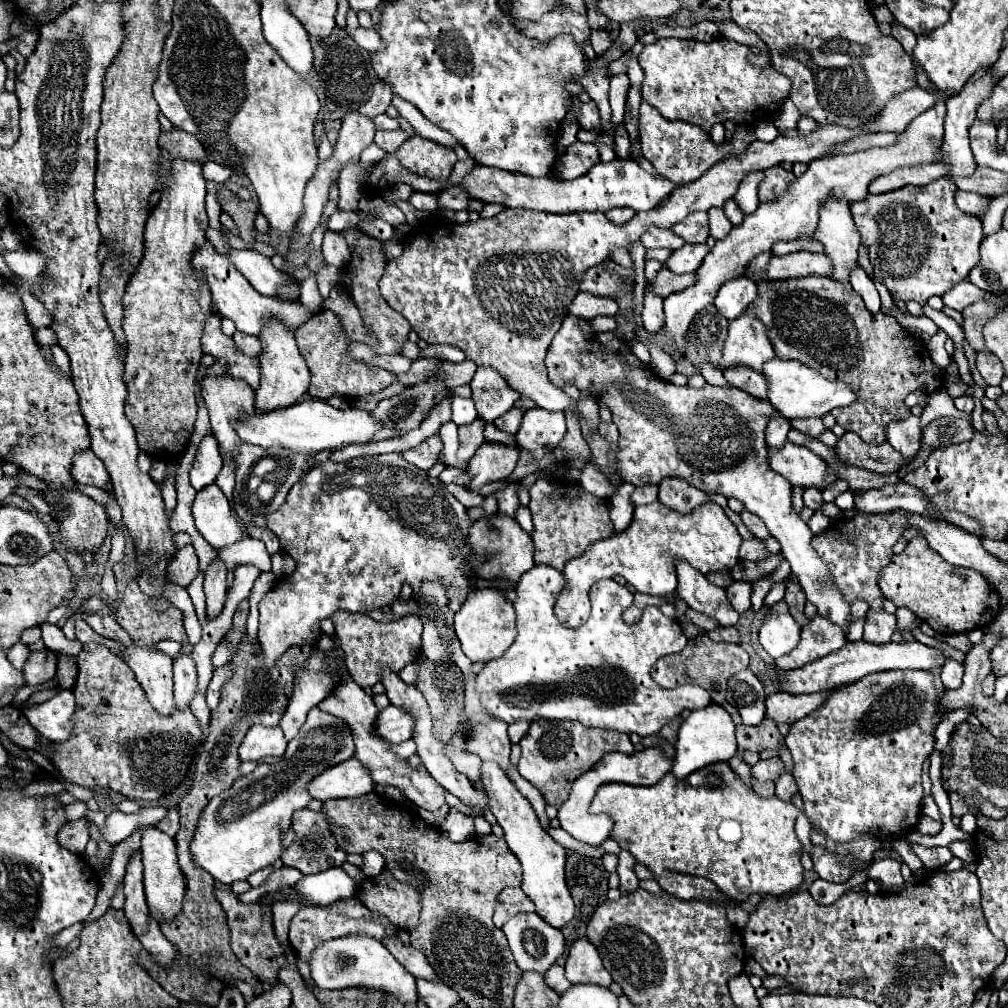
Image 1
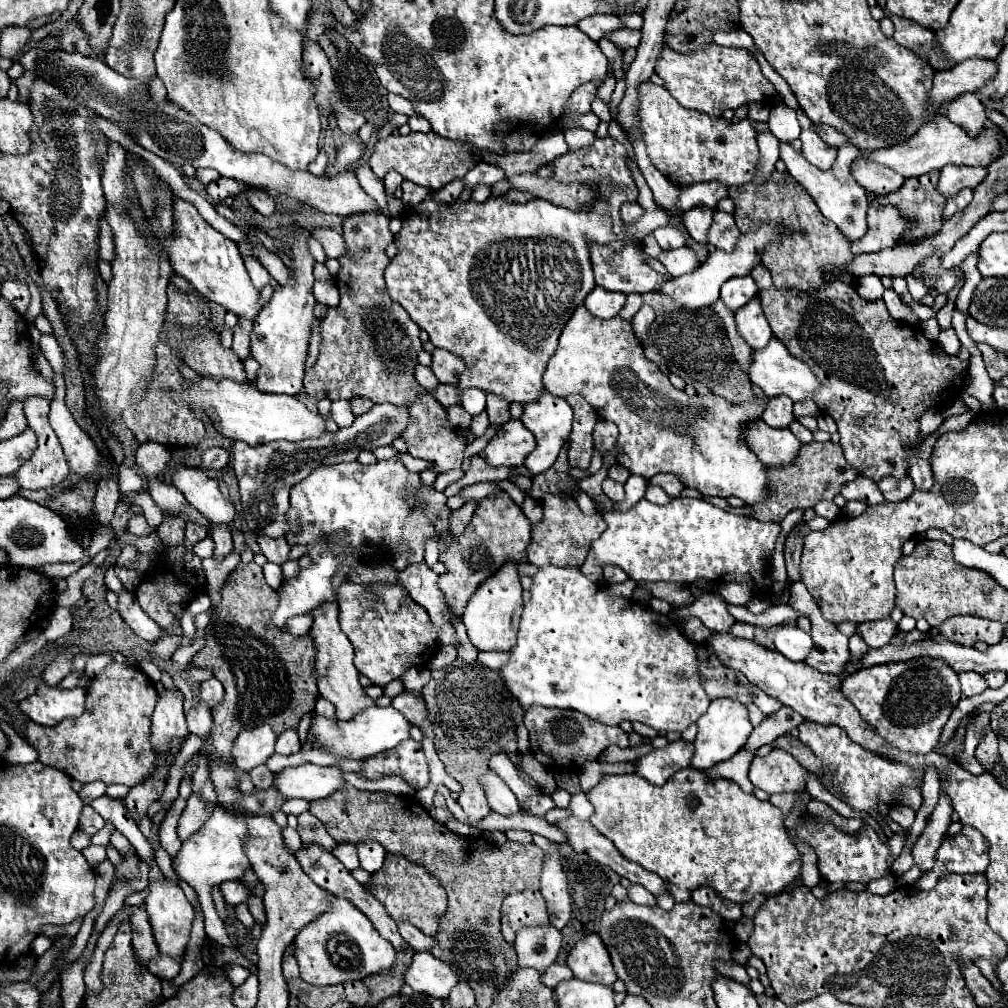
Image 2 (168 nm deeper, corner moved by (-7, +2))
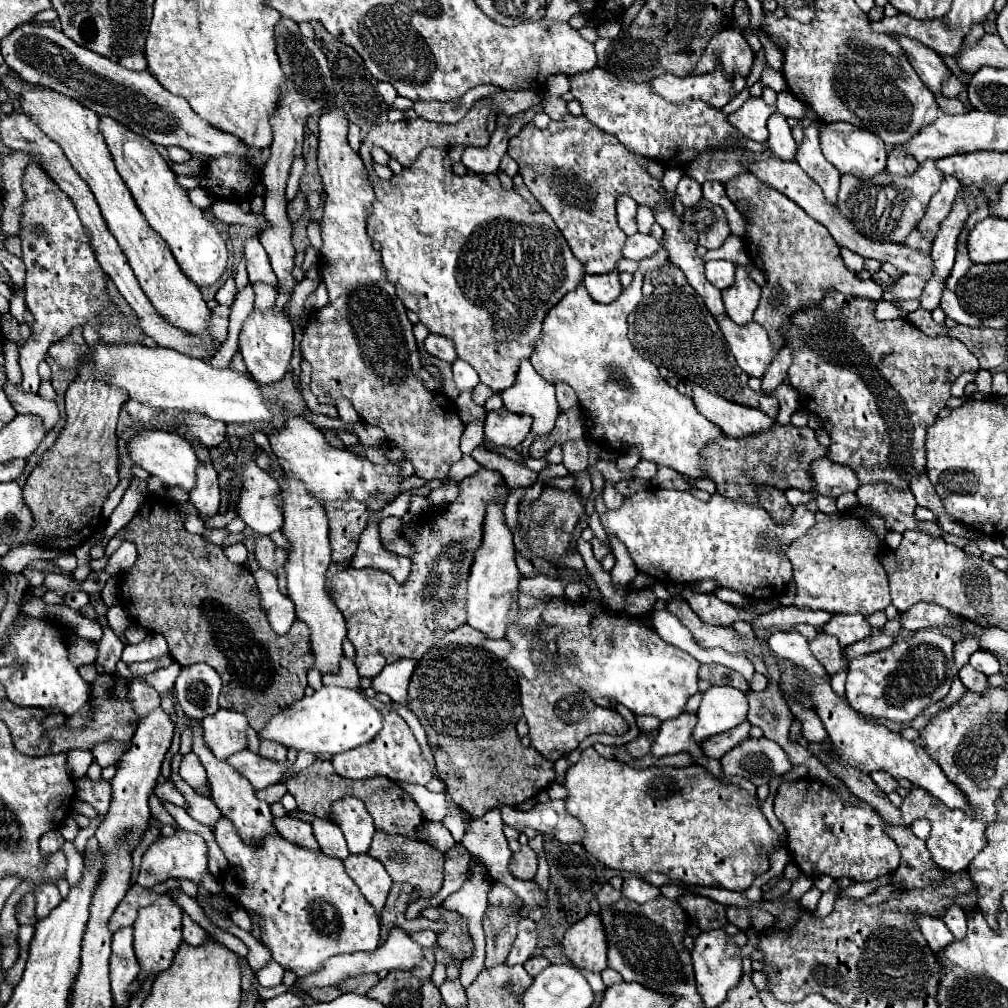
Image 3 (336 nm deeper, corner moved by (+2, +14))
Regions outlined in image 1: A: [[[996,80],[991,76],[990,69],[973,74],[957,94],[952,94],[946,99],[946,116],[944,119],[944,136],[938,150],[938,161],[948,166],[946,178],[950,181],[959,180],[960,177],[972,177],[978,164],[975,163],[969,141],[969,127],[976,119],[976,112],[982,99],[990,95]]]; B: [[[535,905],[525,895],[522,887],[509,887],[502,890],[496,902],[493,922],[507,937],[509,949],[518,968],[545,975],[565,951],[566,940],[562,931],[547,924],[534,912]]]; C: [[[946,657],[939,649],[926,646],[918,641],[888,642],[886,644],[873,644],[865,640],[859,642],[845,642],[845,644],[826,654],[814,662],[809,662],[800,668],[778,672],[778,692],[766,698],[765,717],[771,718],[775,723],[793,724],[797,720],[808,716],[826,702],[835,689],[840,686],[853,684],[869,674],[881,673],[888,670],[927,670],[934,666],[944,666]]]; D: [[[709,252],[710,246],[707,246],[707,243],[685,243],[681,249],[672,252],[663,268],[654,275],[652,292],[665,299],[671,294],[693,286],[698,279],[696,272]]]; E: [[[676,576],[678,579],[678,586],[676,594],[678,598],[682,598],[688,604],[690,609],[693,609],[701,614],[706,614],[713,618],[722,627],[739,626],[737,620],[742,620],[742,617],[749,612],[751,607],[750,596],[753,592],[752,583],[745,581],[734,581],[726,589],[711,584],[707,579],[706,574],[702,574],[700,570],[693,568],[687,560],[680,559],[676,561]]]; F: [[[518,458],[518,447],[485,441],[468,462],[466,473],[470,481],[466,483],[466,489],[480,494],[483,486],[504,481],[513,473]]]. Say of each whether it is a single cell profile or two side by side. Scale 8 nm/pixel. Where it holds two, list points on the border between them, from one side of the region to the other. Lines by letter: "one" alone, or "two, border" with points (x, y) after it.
A: one
B: two, border (533, 911), (521, 911), (513, 915), (500, 929)
C: two, border (834, 689), (827, 688), (819, 692), (798, 694), (779, 691)
D: two, border (663, 265), (675, 273), (687, 273), (690, 271), (695, 273)
E: two, border (727, 589), (728, 601), (741, 617)
F: one

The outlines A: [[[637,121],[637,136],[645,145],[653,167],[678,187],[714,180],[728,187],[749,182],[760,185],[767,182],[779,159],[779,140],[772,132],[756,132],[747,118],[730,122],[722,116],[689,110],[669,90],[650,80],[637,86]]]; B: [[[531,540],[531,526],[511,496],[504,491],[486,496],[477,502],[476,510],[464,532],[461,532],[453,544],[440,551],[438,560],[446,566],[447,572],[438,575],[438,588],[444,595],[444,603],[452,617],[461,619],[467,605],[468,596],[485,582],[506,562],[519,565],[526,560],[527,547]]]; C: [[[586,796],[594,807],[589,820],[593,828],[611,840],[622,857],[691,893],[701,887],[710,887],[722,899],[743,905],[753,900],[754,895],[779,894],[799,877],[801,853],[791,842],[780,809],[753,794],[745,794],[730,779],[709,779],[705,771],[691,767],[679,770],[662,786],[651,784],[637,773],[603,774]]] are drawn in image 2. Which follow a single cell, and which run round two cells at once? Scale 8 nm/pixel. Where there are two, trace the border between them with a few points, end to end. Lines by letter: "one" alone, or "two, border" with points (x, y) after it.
A: two, border (756, 132), (754, 139), (758, 149), (758, 160), (754, 181)
B: one
C: one

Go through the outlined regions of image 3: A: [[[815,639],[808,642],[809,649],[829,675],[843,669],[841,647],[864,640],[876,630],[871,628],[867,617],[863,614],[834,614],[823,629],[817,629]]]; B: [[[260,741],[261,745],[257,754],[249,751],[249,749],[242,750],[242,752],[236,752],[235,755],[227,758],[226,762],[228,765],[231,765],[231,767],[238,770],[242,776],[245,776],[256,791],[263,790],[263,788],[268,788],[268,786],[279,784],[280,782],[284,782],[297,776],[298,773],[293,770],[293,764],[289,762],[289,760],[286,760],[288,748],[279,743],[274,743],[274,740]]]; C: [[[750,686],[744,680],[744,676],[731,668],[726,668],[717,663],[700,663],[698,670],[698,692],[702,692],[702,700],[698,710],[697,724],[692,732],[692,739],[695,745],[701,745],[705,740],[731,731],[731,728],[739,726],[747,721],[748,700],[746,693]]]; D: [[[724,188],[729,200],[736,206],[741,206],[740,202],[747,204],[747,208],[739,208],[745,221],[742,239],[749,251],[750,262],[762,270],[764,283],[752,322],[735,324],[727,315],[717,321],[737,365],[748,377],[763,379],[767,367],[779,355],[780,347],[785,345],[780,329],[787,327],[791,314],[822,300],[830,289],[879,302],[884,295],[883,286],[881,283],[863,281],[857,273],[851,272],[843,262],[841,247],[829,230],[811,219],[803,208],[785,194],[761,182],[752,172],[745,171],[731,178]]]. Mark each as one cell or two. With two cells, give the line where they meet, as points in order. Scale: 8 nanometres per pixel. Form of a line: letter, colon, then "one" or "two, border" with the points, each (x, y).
A: two, border (821, 631), (831, 633), (838, 640), (840, 647)
B: two, border (258, 752), (263, 758), (285, 760)
C: two, border (702, 692), (714, 685), (730, 685), (745, 693)
D: two, border (753, 321), (760, 323), (766, 329), (767, 335), (779, 347)

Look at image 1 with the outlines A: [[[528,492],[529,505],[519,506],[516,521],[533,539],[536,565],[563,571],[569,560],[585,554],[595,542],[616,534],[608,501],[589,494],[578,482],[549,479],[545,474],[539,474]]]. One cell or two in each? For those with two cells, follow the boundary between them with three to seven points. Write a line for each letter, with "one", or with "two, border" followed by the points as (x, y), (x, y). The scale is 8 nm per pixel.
A: two, border (528, 507), (533, 525), (531, 535)

